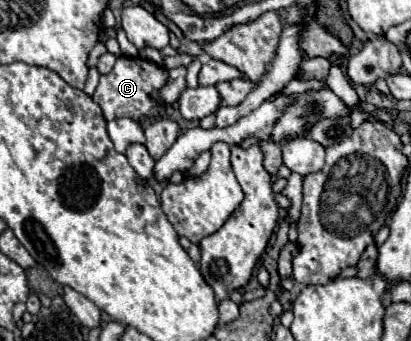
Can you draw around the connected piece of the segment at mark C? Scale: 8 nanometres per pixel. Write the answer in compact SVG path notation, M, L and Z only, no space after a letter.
M118 56L112 72L100 76L100 84L98 84L96 92L92 94L92 98L102 108L106 120L114 120L114 118L122 118L122 116L132 118L132 120L138 120L140 116L158 118L164 108L158 106L150 98L150 94L154 90L162 88L166 84L166 80L168 80L168 72L162 66L156 66L150 60L142 60L142 58Z

